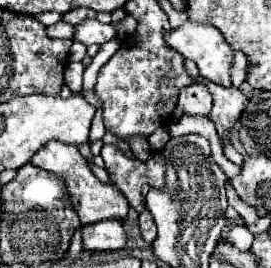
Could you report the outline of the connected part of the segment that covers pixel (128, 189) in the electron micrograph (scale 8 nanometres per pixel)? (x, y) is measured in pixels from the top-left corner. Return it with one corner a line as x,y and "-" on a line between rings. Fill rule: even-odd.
104,144
100,155
110,178
120,188
120,192
128,198
128,204
138,212
146,208
140,196
142,186
144,184
154,188
164,186
164,160
158,152
154,152
148,162
140,162
136,158
124,156
124,152
118,150
114,144

